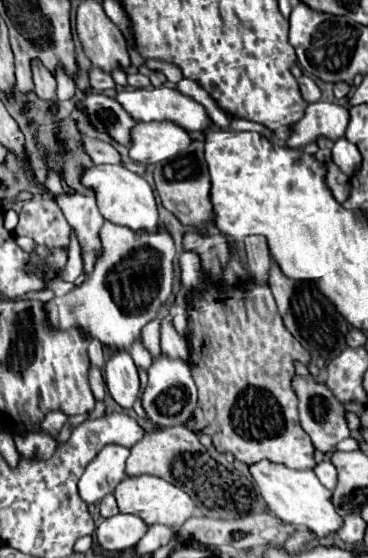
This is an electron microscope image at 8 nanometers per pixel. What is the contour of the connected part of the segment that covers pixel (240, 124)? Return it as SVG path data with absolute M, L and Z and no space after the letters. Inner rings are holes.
M232 118L230 125L230 129L233 131L255 131L263 134L268 139L273 139L273 133L270 130L267 130L265 126L261 124L257 124L251 122L249 120L245 120L243 118Z

